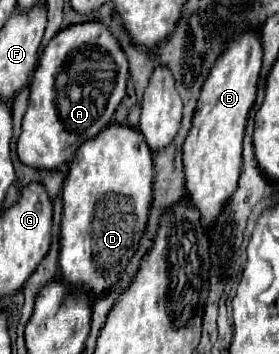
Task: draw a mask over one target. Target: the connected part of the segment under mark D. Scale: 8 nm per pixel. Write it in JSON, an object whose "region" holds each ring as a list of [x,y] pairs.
{"region":[[[108,125],[98,133],[98,137],[80,145],[62,189],[64,213],[60,225],[60,269],[66,283],[96,297],[118,281],[118,275],[132,259],[146,229],[148,209],[152,203],[152,173],[152,151],[142,133],[130,125]]]}

